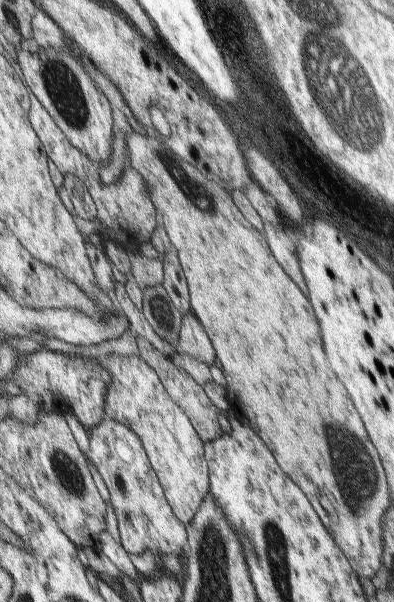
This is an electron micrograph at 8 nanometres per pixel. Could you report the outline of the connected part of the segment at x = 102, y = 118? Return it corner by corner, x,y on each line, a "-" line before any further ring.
21,47
16,51
26,84
48,114
56,120
68,142
92,162
105,166
113,142
111,106
105,94
85,71
83,64
75,56
63,54
55,48
40,48
35,54

